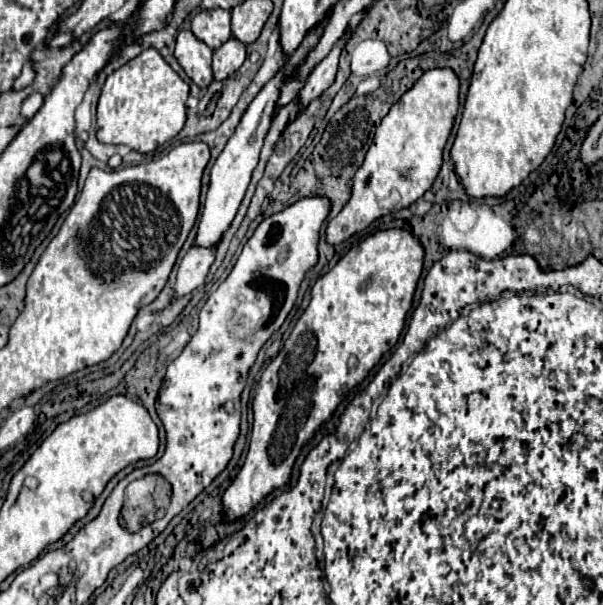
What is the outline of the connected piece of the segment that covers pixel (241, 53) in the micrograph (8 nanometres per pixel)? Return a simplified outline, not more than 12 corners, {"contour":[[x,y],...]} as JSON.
{"contour":[[231,37],[213,51],[217,81],[235,73],[247,57],[245,45]]}

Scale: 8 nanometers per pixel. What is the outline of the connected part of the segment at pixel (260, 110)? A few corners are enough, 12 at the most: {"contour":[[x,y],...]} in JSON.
{"contour":[[327,17],[261,89],[211,169],[197,247],[231,227],[257,167],[285,77],[317,45]]}

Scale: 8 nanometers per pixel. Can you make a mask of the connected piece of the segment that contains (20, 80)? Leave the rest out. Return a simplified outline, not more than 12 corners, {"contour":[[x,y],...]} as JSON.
{"contour":[[27,61],[13,89],[23,89],[33,81],[33,65]]}

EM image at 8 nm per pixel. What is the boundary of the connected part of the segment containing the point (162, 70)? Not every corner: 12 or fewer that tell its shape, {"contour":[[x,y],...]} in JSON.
{"contour":[[145,49],[107,77],[99,143],[149,153],[181,131],[189,85]]}

